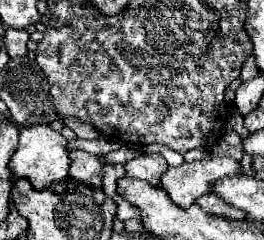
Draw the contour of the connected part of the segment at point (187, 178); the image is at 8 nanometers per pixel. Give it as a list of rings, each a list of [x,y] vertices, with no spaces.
[[[207,156],[203,160],[183,162],[179,168],[169,168],[161,178],[161,186],[177,206],[189,208],[195,198],[211,192],[217,180],[239,176],[239,170],[239,162],[231,156]]]

